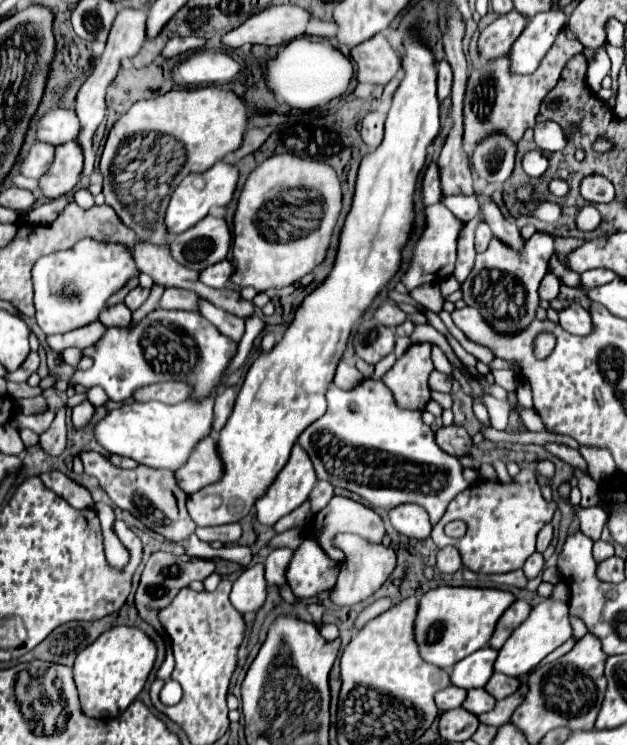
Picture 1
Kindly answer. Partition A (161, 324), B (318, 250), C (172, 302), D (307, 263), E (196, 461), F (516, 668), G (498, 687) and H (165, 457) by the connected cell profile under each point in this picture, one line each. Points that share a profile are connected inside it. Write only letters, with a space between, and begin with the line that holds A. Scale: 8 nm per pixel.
A
B D
C
E
F
G
H

